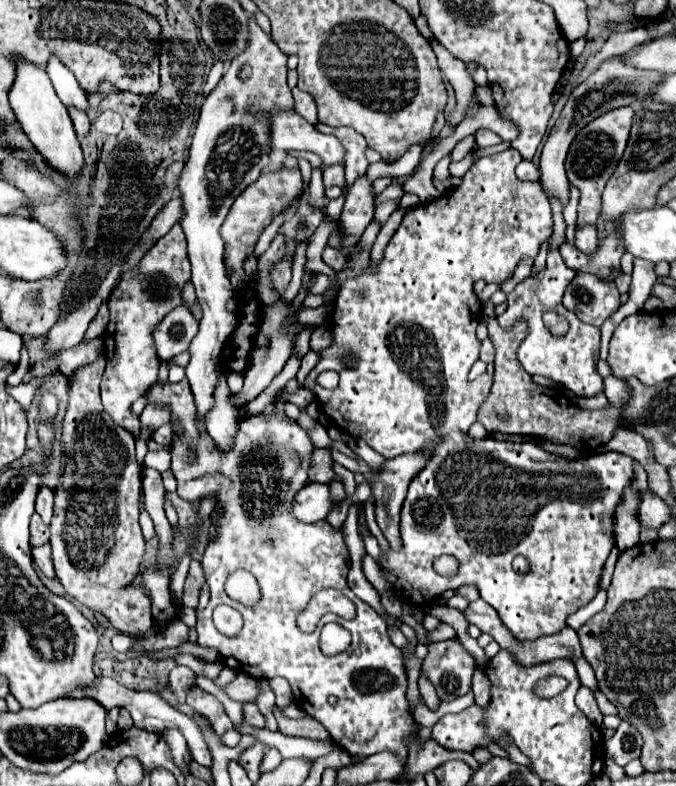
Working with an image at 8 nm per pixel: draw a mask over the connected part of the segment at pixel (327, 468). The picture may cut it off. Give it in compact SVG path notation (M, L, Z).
M329 450L311 452L307 482L321 482L321 484L331 482L331 478L335 476L335 472L331 470L331 464L333 464L333 460L329 456Z

